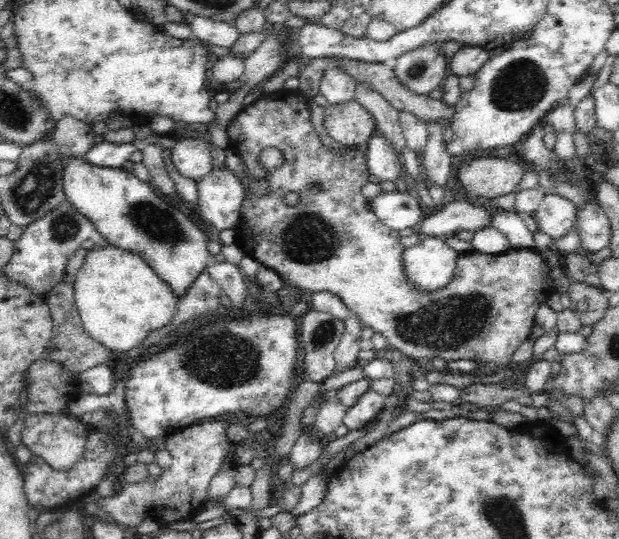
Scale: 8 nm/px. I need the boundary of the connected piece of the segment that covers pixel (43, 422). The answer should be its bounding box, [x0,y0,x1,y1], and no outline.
[21,413,92,470]

